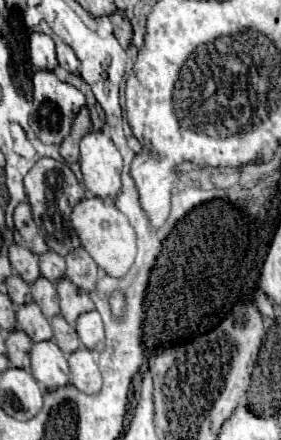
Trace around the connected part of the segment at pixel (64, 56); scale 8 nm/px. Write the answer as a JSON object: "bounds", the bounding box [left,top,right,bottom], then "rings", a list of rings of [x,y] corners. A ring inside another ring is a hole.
{"bounds":[57,42,81,72],"rings":[[[63,42],[57,44],[57,62],[67,72],[79,72],[79,66],[81,66],[81,62],[79,62],[77,54],[73,52],[73,48],[67,46],[67,44],[63,44]]]}

